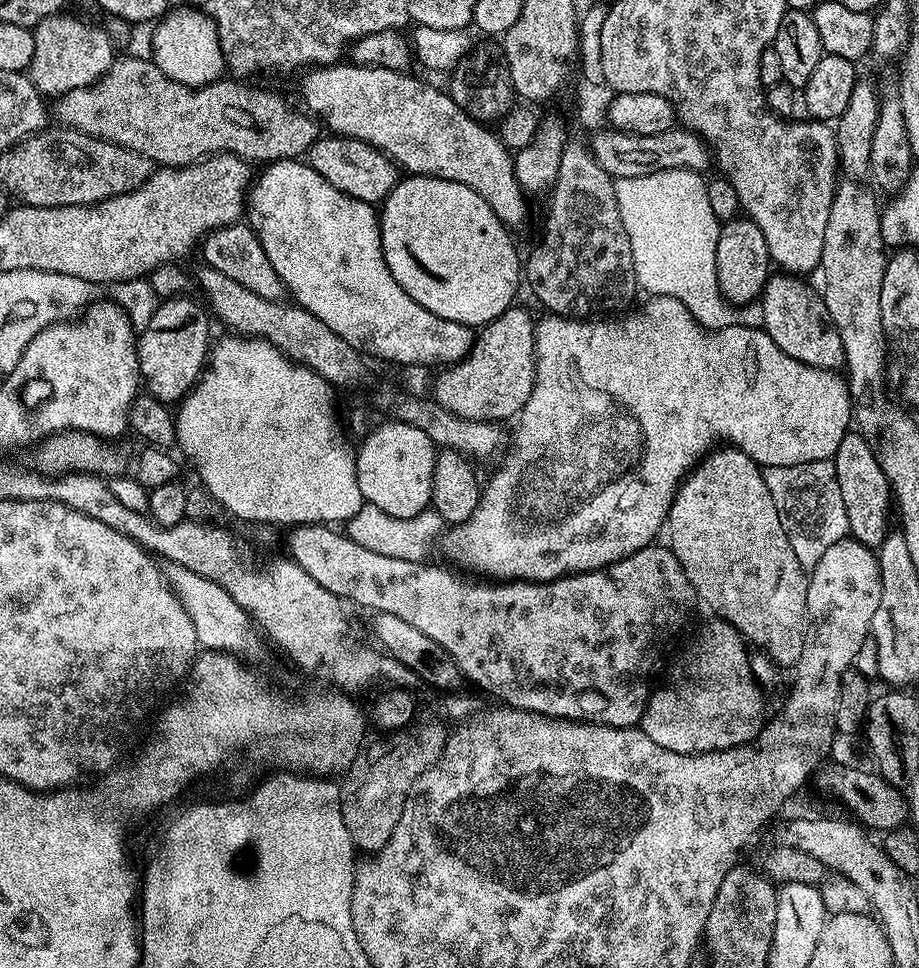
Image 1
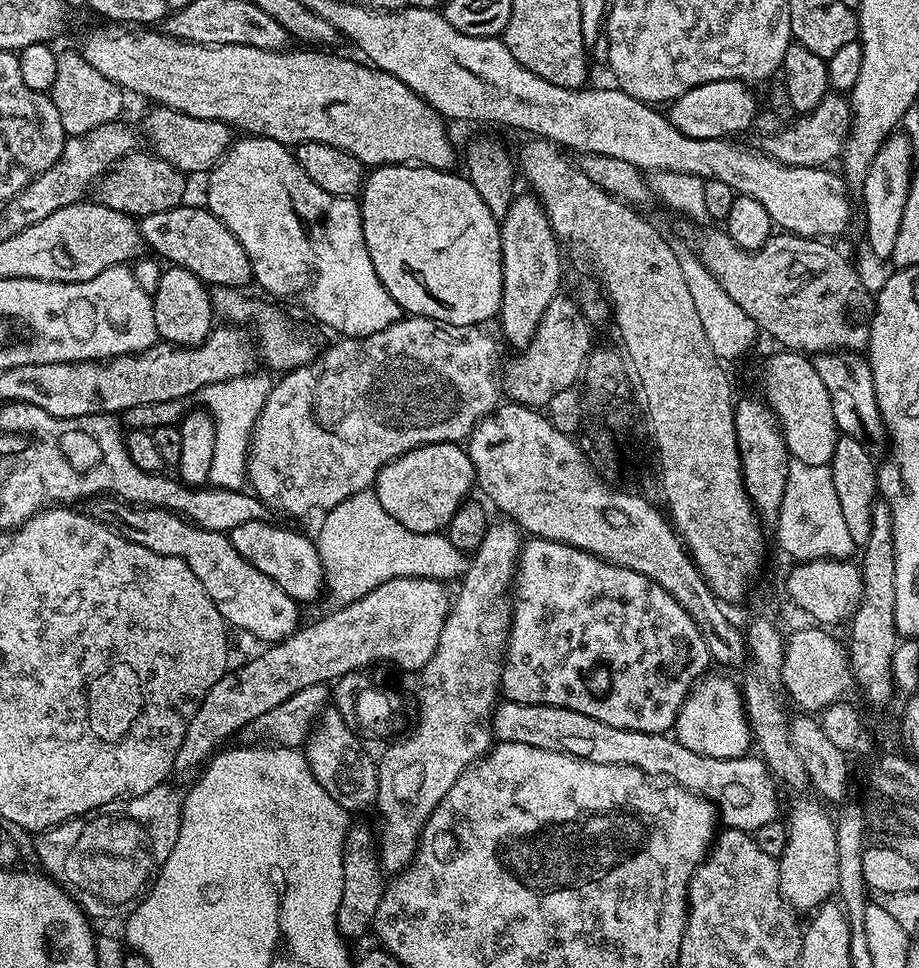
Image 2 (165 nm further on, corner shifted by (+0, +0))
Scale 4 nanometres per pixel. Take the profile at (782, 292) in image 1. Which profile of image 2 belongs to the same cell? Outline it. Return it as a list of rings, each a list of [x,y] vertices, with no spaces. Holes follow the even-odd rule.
[[[829,351],[811,357],[812,371],[822,378],[826,394],[830,394],[830,410],[834,410],[837,433],[862,442],[869,450],[885,447],[886,433],[878,400],[874,398],[874,380],[867,359],[855,351]]]

